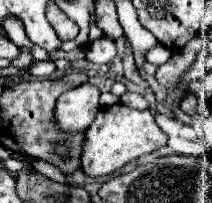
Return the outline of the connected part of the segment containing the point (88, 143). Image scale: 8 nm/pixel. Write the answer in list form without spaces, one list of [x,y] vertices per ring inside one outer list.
[[[114,104],[110,108],[102,108],[86,130],[86,140],[82,148],[82,172],[86,176],[106,176],[114,174],[128,162],[140,158],[142,154],[154,152],[166,144],[166,134],[158,128],[154,114],[150,110],[134,110],[124,104]]]

